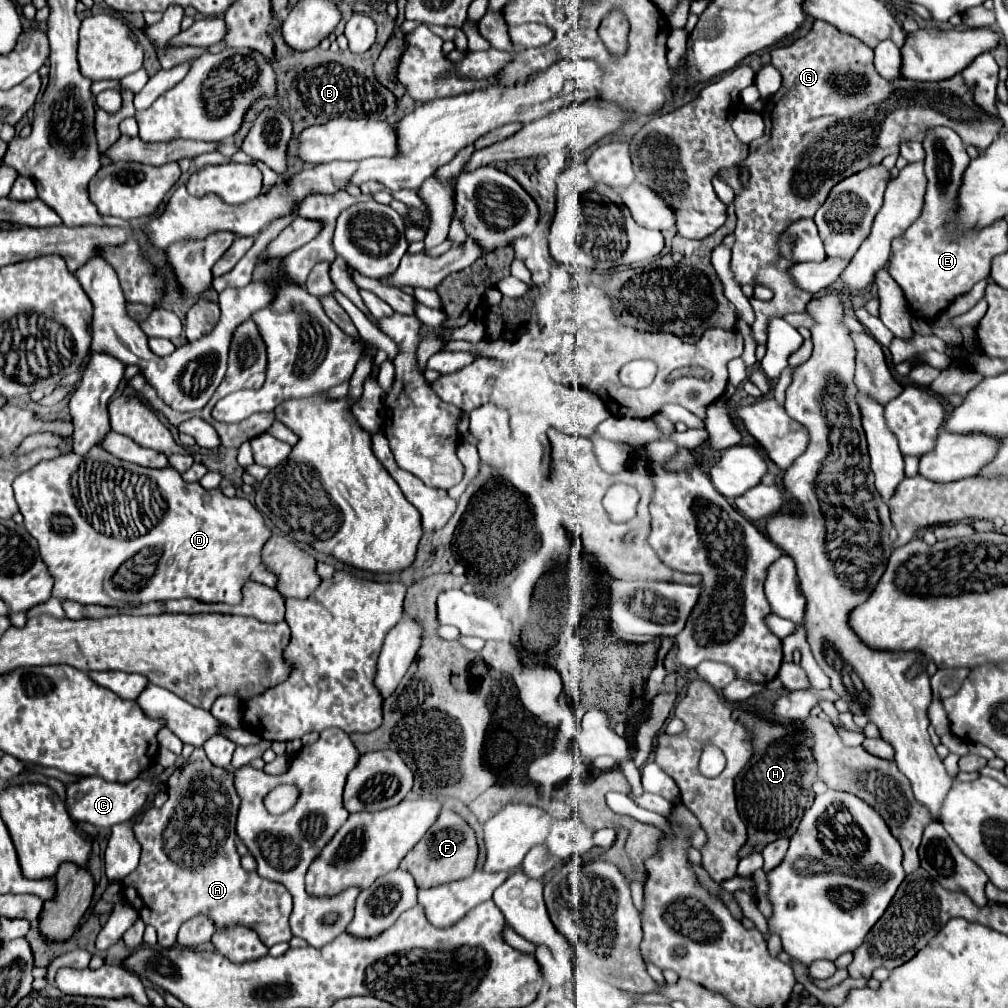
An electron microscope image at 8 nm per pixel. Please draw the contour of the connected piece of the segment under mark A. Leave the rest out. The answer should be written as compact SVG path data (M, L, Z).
M197 748L187 764L167 780L167 796L169 798L161 808L149 808L143 818L133 824L133 834L141 844L141 862L129 876L119 882L125 902L141 914L145 926L153 926L157 930L159 946L173 946L179 926L197 914L209 914L219 928L233 924L249 926L257 932L267 948L277 942L289 942L289 892L283 884L259 878L257 872L243 870L241 858L237 854L235 820L241 798L235 792L233 772L211 764L205 752Z

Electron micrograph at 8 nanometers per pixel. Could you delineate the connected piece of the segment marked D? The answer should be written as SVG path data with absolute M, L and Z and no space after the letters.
M95 446L95 450L89 450L83 458L75 452L63 454L55 460L39 462L33 470L21 474L13 482L15 500L21 508L21 514L25 518L25 528L29 534L39 542L39 552L43 562L47 564L49 574L53 576L53 596L59 600L73 600L83 606L97 604L97 606L141 606L153 600L179 600L179 598L193 598L199 602L223 602L223 604L239 604L243 598L243 586L247 582L259 582L269 588L277 588L277 576L261 562L261 550L265 542L271 538L271 530L263 522L263 514L257 510L255 504L251 504L247 498L227 498L219 488L215 490L203 490L201 484L187 484L177 470L167 466L165 470L149 470L143 466L131 466L129 462L121 462L113 454L107 454L107 450Z

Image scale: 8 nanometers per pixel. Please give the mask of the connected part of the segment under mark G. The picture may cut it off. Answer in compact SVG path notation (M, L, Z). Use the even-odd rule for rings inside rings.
M815 20L811 32L805 38L795 40L789 48L773 48L771 64L781 72L783 82L781 88L767 100L763 108L763 138L753 140L749 144L749 156L745 160L741 160L735 166L721 168L717 172L717 176L721 176L735 192L733 204L737 214L737 242L733 246L731 258L731 270L735 274L735 280L741 286L765 284L773 290L773 298L767 302L749 298L753 312L757 314L757 320L751 328L759 344L767 342L767 322L771 316L803 312L805 304L813 298L813 294L793 284L789 270L795 262L779 254L777 242L791 222L801 218L813 218L817 208L825 202L829 190L843 178L863 168L881 164L881 160L889 154L899 154L899 144L905 138L905 126L909 126L909 140L917 142L923 142L929 128L947 126L955 130L965 144L975 146L979 152L983 152L1003 130L1003 122L999 116L993 118L981 106L975 104L973 92L967 88L961 74L941 82L915 82L907 78L887 82L873 68L873 50L869 46L857 42L857 38L849 34L841 34L835 26L829 26L821 20ZM743 170L749 172L749 180L745 184L739 180Z

